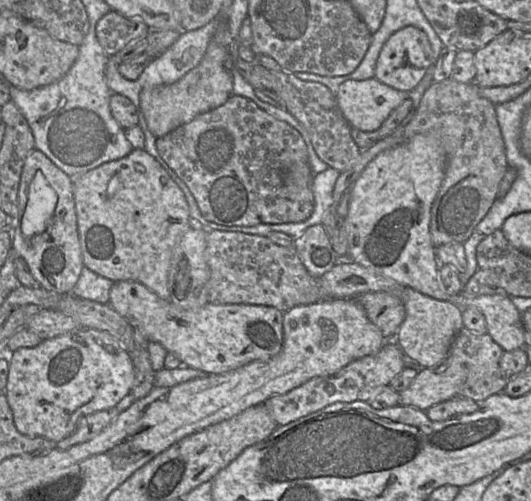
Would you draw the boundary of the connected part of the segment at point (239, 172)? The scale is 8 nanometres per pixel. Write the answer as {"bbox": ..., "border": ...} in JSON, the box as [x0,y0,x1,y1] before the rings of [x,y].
{"bbox":[156,94,313,226],"border":[[[232,94],[221,106],[157,138],[156,148],[166,164],[187,185],[202,217],[209,222],[227,226],[297,223],[306,220],[313,211],[311,185],[292,186],[284,180],[284,172],[292,163],[308,161],[303,137],[287,122],[274,118],[250,99]]]}

